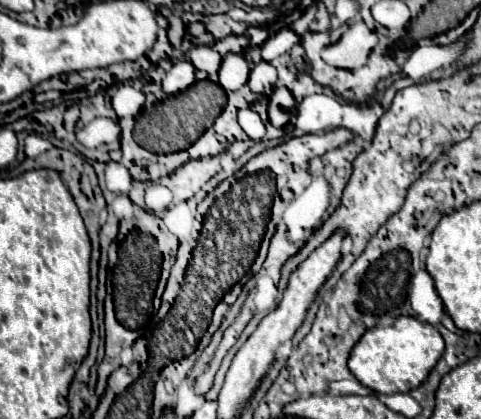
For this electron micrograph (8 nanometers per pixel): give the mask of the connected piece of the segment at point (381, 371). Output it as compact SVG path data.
M400 316L392 326L374 326L364 332L360 342L352 348L348 368L358 382L376 394L410 392L424 382L432 366L444 354L444 340L440 332L412 316Z

